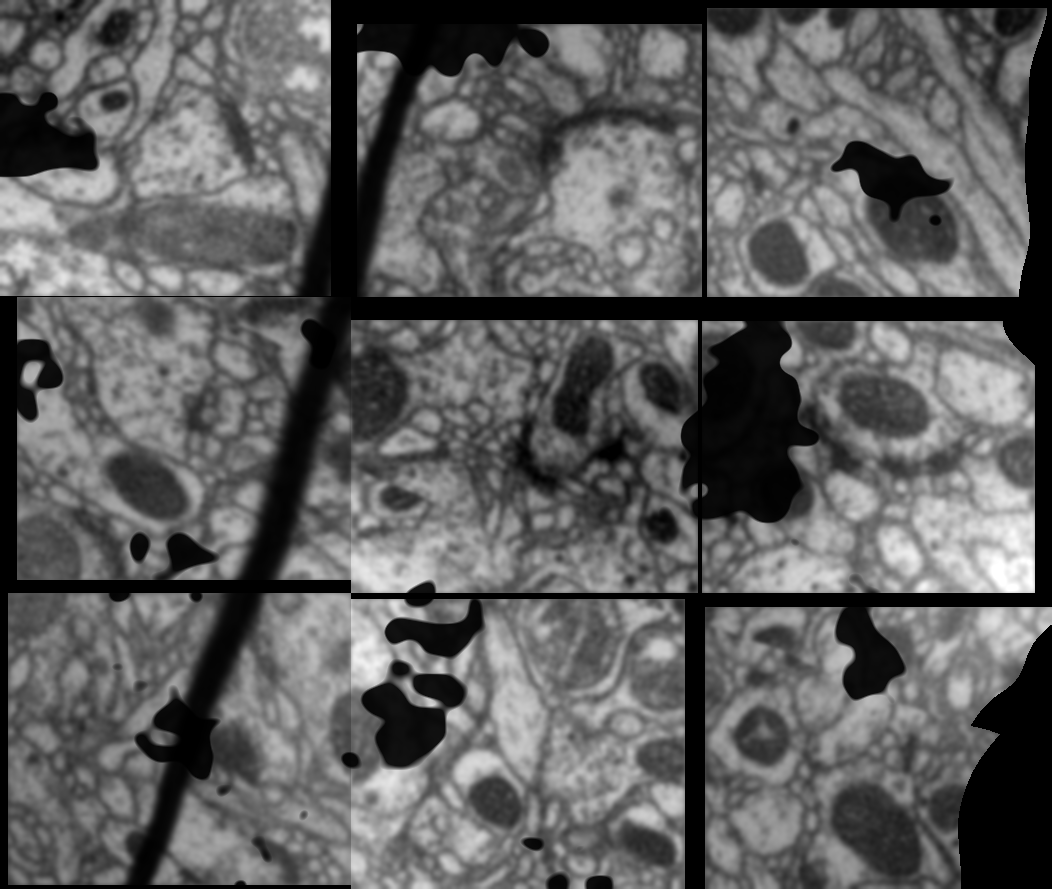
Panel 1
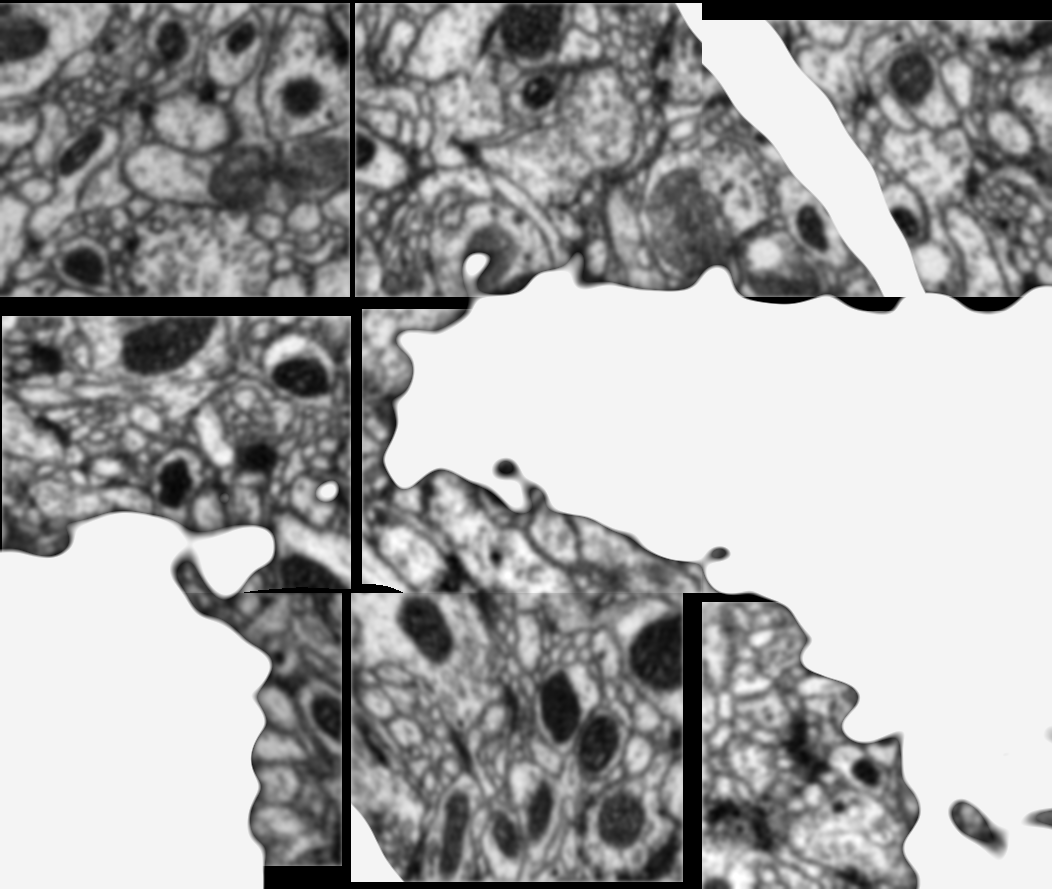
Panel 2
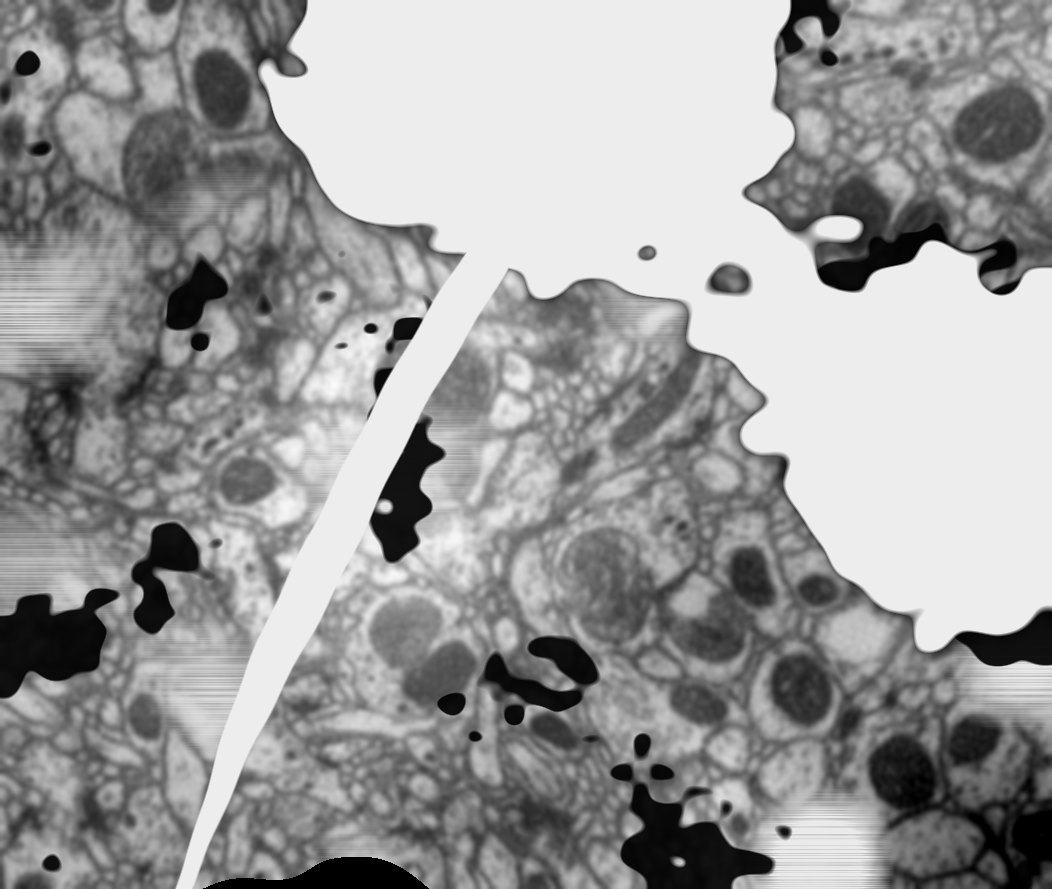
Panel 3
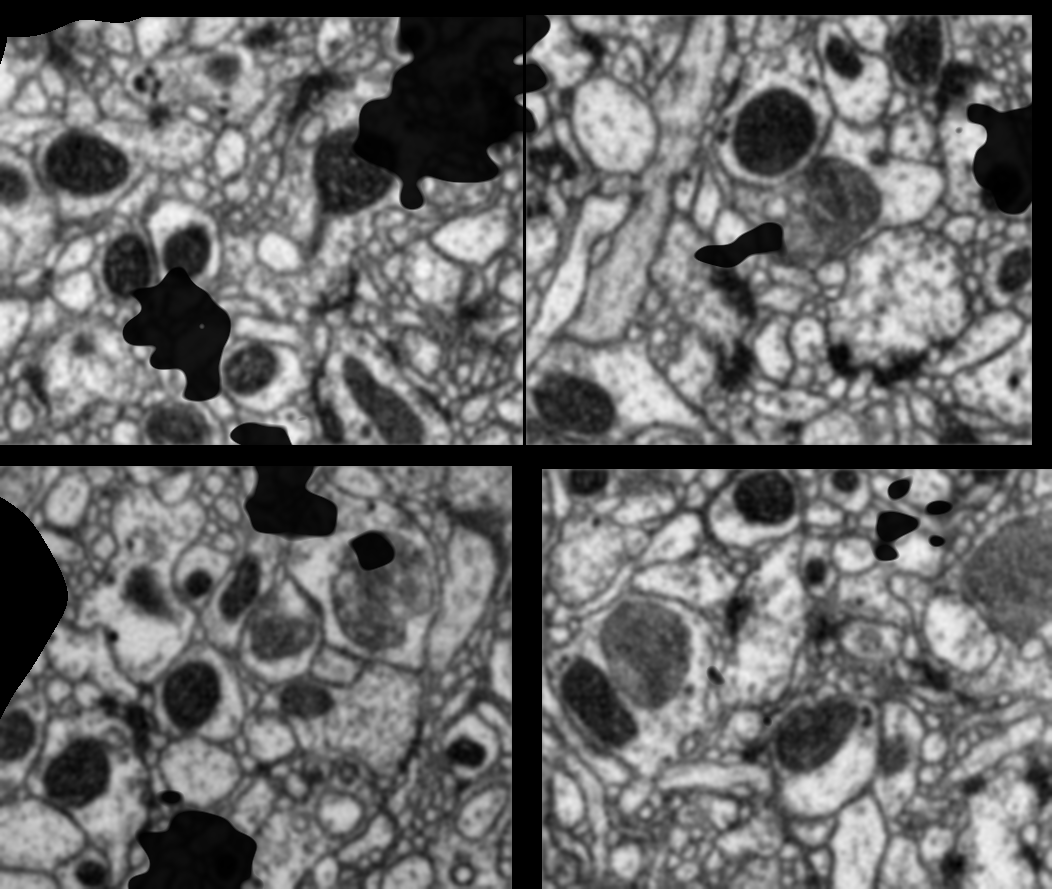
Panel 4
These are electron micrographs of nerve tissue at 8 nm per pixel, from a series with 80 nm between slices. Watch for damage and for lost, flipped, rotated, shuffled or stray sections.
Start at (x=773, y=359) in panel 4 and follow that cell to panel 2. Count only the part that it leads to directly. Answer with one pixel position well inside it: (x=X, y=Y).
(x=340, y=282)

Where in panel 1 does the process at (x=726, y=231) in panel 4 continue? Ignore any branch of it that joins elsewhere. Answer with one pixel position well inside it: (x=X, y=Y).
(x=218, y=285)

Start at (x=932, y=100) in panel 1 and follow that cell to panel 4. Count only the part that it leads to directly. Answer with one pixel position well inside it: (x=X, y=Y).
(x=31, y=101)

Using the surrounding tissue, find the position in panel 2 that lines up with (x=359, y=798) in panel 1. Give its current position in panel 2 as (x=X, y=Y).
(x=164, y=377)

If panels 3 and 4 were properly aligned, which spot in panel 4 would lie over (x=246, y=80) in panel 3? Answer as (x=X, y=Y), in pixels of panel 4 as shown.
(x=747, y=119)

